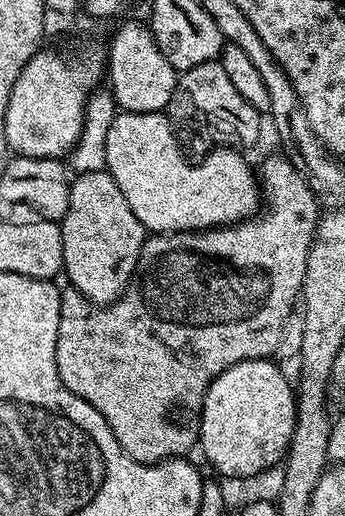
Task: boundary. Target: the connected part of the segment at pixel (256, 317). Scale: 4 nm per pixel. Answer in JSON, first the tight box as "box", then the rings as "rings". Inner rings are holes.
{"box":[56,155,322,465],"rings":[[[278,155],[265,156],[264,166],[258,169],[258,177],[262,182],[262,201],[266,206],[259,215],[253,215],[247,221],[237,221],[235,225],[214,229],[198,229],[182,233],[152,233],[144,242],[136,264],[136,272],[132,274],[123,297],[112,301],[109,305],[96,305],[71,287],[65,288],[60,294],[60,318],[56,340],[58,375],[69,391],[86,399],[86,403],[90,403],[90,407],[94,407],[94,411],[98,411],[102,419],[110,423],[110,431],[114,431],[114,439],[118,439],[122,451],[126,451],[126,455],[130,455],[130,459],[138,463],[158,465],[162,461],[171,461],[174,457],[184,457],[191,449],[195,450],[200,439],[200,412],[204,406],[204,396],[207,395],[208,388],[212,386],[214,379],[243,361],[271,358],[280,348],[280,341],[289,324],[288,316],[291,315],[295,305],[297,308],[298,298],[304,287],[306,259],[310,255],[312,242],[316,240],[316,222],[320,220],[322,213],[321,210],[316,210],[318,197],[312,192],[304,173],[296,165],[292,166],[286,158],[274,156]]]}

